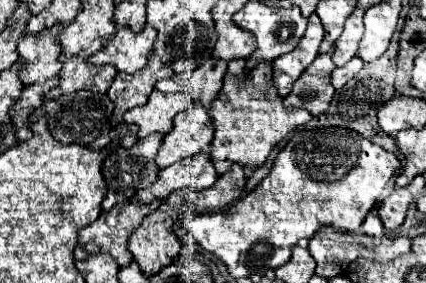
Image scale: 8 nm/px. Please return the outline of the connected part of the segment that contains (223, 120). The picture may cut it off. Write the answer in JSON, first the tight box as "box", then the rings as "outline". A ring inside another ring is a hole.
{"box":[210,59,312,165],"outline":[[[236,59],[228,63],[224,85],[210,105],[210,115],[214,123],[212,141],[212,161],[230,161],[240,165],[262,165],[270,151],[298,125],[312,119],[310,111],[302,107],[284,107],[272,81],[272,63],[258,63],[254,71],[246,71],[246,59]]]}

